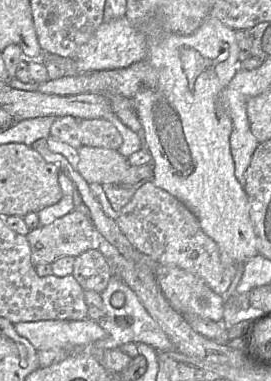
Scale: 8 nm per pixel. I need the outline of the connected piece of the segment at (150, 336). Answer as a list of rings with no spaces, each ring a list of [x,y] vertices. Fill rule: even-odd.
[[[112,275],[107,287],[103,290],[100,296],[103,302],[104,316],[97,322],[104,329],[105,336],[89,345],[89,348],[87,349],[88,352],[91,352],[97,357],[98,352],[102,352],[106,349],[118,349],[123,344],[129,342],[145,343],[154,348],[157,352],[173,350],[173,345],[167,335],[147,312],[137,295],[119,278]],[[115,292],[123,293],[125,298],[123,306],[119,308],[113,307],[110,303],[111,296]]]

